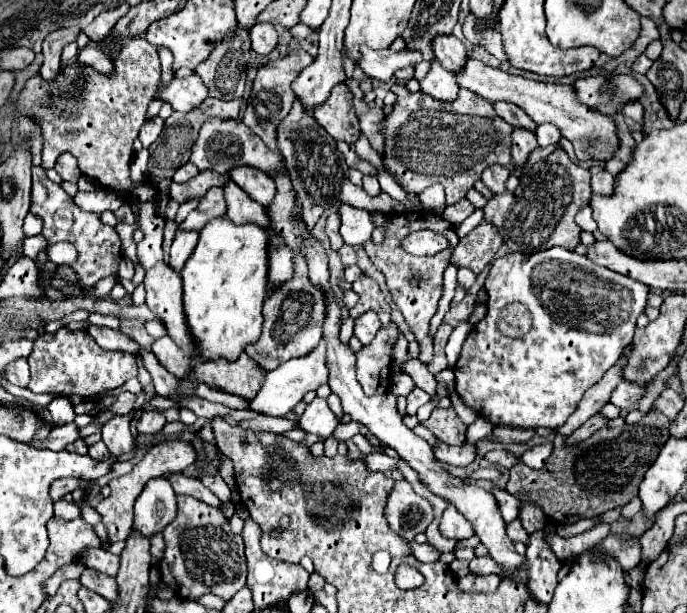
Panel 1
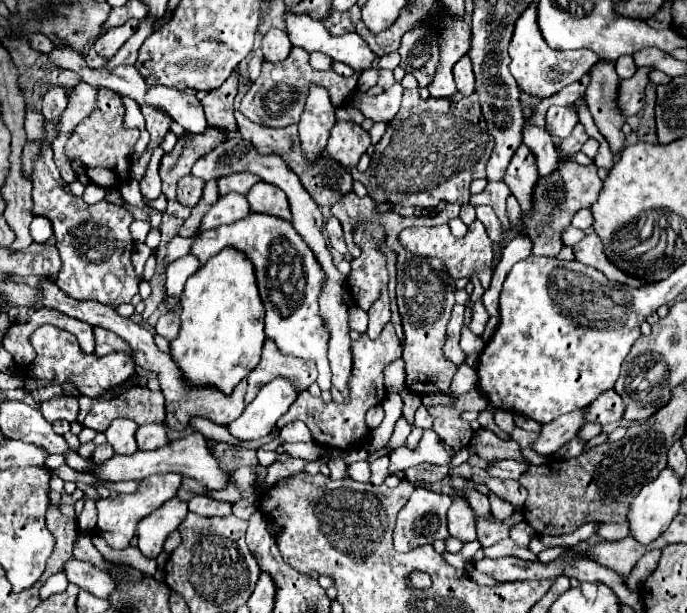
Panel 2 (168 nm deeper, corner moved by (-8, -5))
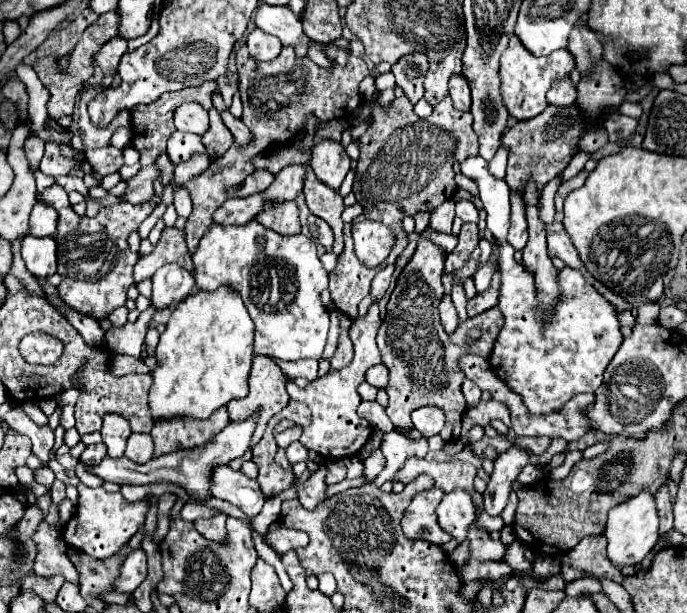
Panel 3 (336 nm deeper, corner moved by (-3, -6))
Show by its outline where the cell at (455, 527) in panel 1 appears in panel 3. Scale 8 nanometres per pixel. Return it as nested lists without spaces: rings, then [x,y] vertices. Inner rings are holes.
[[[465,490],[445,494],[437,508],[437,520],[439,526],[461,544],[475,520],[475,506],[471,502],[471,496]]]

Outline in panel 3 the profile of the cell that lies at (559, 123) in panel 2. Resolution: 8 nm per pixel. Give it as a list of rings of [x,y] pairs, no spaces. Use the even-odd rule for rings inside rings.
[[[569,78],[567,82],[561,82],[559,86],[553,86],[547,92],[547,104],[555,106],[555,108],[571,108],[577,100],[577,90],[571,86]]]

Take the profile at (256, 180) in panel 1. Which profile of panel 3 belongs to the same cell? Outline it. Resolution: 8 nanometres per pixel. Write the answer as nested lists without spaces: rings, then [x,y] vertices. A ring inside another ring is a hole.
[[[267,202],[263,212],[257,214],[257,222],[279,232],[279,234],[297,234],[301,232],[299,210],[295,202]]]

